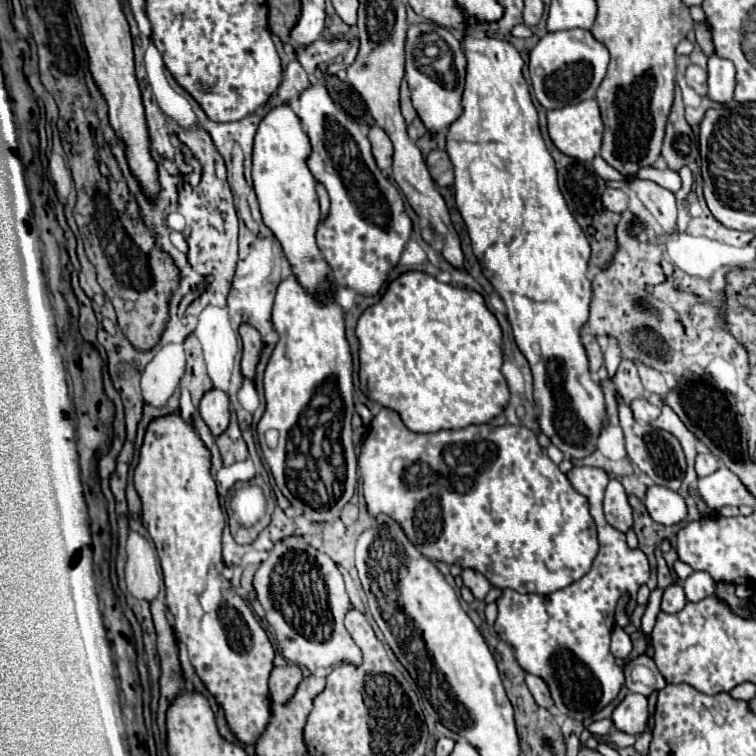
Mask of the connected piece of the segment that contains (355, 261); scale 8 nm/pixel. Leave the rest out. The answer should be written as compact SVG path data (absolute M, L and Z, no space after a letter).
M310 84L300 94L298 116L312 144L310 172L330 194L330 212L316 230L318 248L332 270L336 286L352 288L358 294L376 294L412 234L412 222L404 212L402 196L378 170L370 142L360 126L332 102L324 86Z

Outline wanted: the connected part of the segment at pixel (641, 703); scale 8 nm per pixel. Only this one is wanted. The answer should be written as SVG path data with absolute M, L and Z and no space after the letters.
M628 694L612 712L614 726L632 736L640 736L646 730L648 722L648 700L642 694Z

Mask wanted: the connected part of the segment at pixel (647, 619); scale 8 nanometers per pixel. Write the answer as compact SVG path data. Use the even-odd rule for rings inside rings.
M656 588L651 592L649 602L641 620L641 630L648 641L648 645L650 645L650 633L656 622L657 614L660 612L663 591L661 588Z

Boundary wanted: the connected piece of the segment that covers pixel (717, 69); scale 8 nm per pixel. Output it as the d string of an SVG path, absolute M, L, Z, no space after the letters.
M716 54L708 58L708 98L718 104L728 104L734 98L734 66Z

